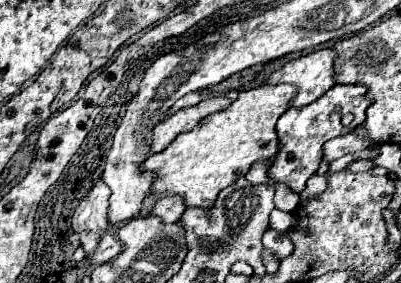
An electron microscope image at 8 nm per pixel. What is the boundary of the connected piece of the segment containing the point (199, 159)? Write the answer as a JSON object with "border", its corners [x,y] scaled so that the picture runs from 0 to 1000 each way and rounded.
{"border":[[[723,297],[643,304],[608,318],[559,389],[499,424],[499,438],[449,473],[409,537],[374,544],[354,580],[354,608],[379,608],[379,678],[419,678],[419,693],[454,693],[469,735],[524,735],[549,671],[608,622],[643,565],[668,565],[688,544],[688,424],[718,389],[738,311]]]}

